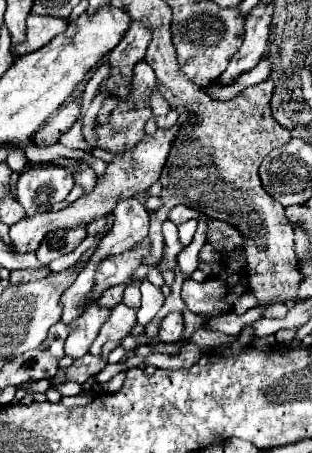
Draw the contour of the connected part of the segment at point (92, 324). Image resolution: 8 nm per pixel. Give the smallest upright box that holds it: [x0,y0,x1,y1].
[64,303,108,361]

